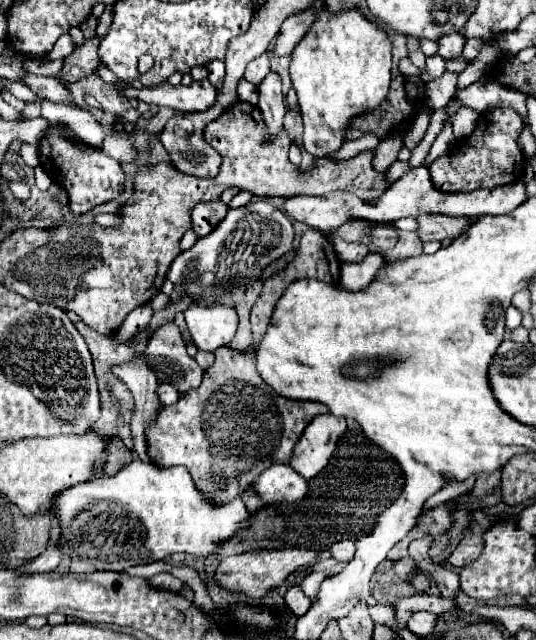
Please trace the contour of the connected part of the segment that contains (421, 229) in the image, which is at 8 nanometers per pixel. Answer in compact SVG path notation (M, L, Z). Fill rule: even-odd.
M422 214L416 218L418 220L418 238L422 242L428 240L444 240L444 238L456 238L460 236L472 220L466 218L454 218L454 216L432 216L432 214Z

